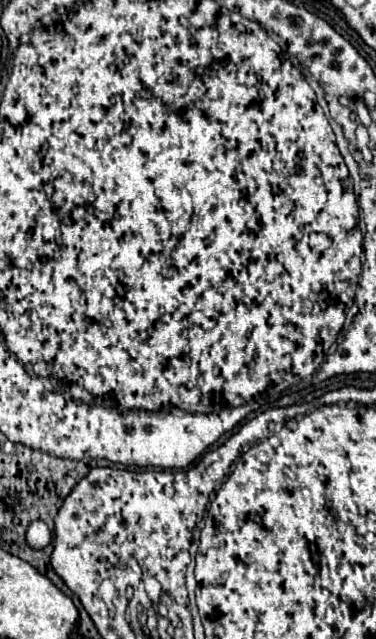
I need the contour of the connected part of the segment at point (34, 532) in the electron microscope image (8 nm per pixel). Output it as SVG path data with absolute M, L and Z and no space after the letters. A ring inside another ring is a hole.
M32 522L32 526L29 526L26 531L26 543L29 547L35 550L40 550L45 548L51 543L52 533L49 530L48 526L40 526L40 522Z

